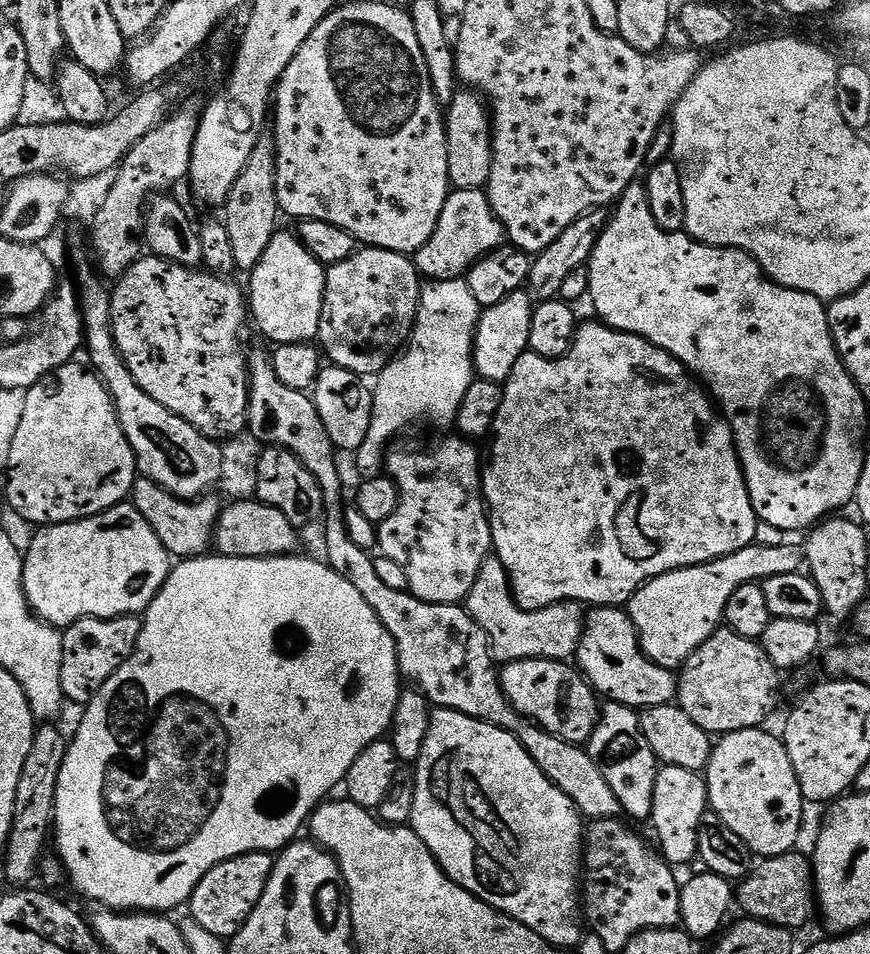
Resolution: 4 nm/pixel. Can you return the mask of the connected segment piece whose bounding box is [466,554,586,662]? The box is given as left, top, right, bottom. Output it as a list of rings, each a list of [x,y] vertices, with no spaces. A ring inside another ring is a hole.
[[[495,554],[489,555],[478,570],[478,578],[466,601],[468,613],[488,635],[492,655],[497,661],[510,660],[562,660],[571,661],[580,644],[584,629],[585,609],[575,602],[551,604],[537,612],[527,612],[516,605],[512,585],[502,562]]]

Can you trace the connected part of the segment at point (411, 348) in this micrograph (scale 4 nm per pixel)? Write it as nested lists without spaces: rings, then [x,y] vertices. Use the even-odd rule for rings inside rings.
[[[467,279],[428,280],[421,287],[416,324],[412,328],[406,351],[393,358],[374,377],[371,385],[370,430],[366,434],[366,442],[362,442],[362,446],[354,453],[356,464],[364,474],[381,471],[390,448],[388,440],[406,431],[415,420],[455,425],[462,398],[466,398],[466,390],[470,390],[476,376],[472,355],[481,311],[480,303],[474,294],[470,294]]]

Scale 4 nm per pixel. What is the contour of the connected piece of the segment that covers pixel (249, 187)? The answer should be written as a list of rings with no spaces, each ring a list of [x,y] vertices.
[[[271,135],[261,136],[258,146],[254,146],[254,154],[250,162],[246,162],[246,170],[242,170],[238,182],[234,182],[234,190],[228,196],[226,211],[226,225],[233,240],[237,269],[256,268],[266,254],[266,248],[276,236],[276,219],[281,219],[282,216],[280,203],[276,200],[276,142]]]

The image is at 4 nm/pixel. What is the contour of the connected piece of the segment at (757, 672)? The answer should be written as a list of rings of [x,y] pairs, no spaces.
[[[724,626],[709,640],[702,642],[702,646],[698,646],[698,650],[694,650],[694,654],[690,654],[690,658],[684,661],[678,672],[676,700],[679,708],[709,734],[750,730],[761,727],[765,723],[763,720],[775,710],[780,700],[780,679],[780,669],[774,666],[774,662],[770,662],[763,646],[757,641],[734,634]]]

